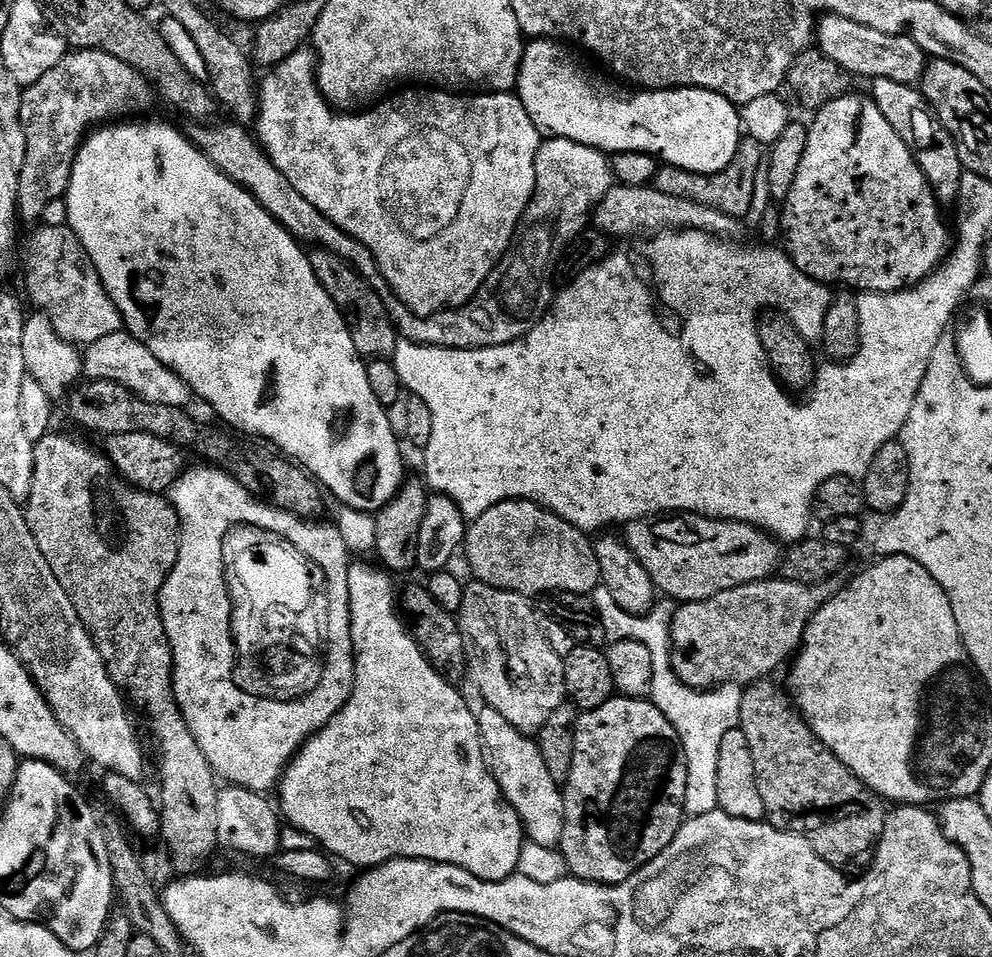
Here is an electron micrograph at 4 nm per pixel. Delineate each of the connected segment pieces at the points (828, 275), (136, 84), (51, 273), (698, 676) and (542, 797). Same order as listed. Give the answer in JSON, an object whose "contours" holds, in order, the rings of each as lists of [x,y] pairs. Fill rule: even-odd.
{"contours":[[[[845,94],[841,96],[841,99],[844,104],[836,102],[836,108],[827,104],[824,108],[819,109],[815,113],[816,121],[808,128],[808,145],[802,158],[804,172],[798,170],[797,176],[800,178],[800,184],[794,182],[792,186],[796,189],[796,196],[790,196],[792,198],[792,216],[788,216],[788,232],[782,236],[782,240],[792,240],[792,250],[786,255],[800,272],[804,272],[805,275],[811,276],[815,281],[823,282],[825,285],[844,286],[847,280],[852,280],[848,288],[859,290],[861,293],[896,292],[927,279],[943,264],[950,251],[948,228],[944,225],[943,218],[940,217],[939,210],[941,211],[941,209],[938,207],[938,201],[933,196],[929,182],[916,162],[916,157],[912,155],[906,142],[902,142],[902,138],[890,126],[890,122],[886,122],[886,118],[882,118],[876,103],[870,98],[864,97],[863,100],[862,97],[853,96],[853,94]],[[856,172],[860,172],[860,176],[864,176],[864,180],[856,180]]],[[[89,48],[69,51],[54,70],[27,85],[20,97],[20,121],[26,134],[28,164],[36,168],[71,165],[90,130],[107,125],[120,118],[115,116],[146,103],[148,92],[150,96],[150,85],[142,73],[108,52]]],[[[64,228],[39,229],[40,233],[32,240],[32,245],[28,248],[28,267],[26,272],[30,277],[30,300],[36,304],[41,313],[47,314],[52,320],[52,325],[56,333],[63,340],[69,340],[71,344],[77,346],[90,345],[108,334],[114,334],[125,327],[124,317],[116,308],[116,304],[110,298],[110,294],[104,289],[104,283],[96,273],[96,268],[92,261],[88,259],[76,235]]],[[[769,578],[677,607],[671,621],[671,660],[675,675],[685,685],[698,691],[709,691],[728,683],[747,686],[769,677],[766,675],[799,649],[805,626],[822,603],[816,591],[808,584]]],[[[484,706],[479,712],[484,715],[484,731],[480,733],[480,738],[482,740],[488,736],[487,744],[492,744],[490,756],[496,756],[496,764],[500,764],[500,776],[495,781],[498,784],[504,780],[500,790],[502,792],[508,788],[503,796],[505,801],[512,796],[508,804],[516,800],[511,809],[520,817],[527,839],[538,846],[559,849],[564,833],[564,793],[542,762],[539,743],[531,735],[520,732],[510,722],[506,722],[506,718],[502,718],[502,714],[492,708]]]]}

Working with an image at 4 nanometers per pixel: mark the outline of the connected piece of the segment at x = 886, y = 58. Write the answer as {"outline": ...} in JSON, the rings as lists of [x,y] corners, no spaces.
{"outline":[[[828,14],[821,20],[824,21],[822,21],[821,24],[819,21],[818,24],[818,51],[820,51],[826,58],[838,62],[838,66],[842,66],[845,72],[848,73],[849,77],[856,78],[856,76],[865,76],[865,81],[868,82],[873,80],[893,80],[894,82],[915,85],[917,83],[916,79],[923,74],[924,68],[926,72],[925,52],[906,34],[891,36],[882,30],[874,30],[870,26],[854,22],[845,16]]]}

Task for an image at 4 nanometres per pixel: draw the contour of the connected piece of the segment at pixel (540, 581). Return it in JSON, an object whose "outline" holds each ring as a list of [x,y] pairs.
{"outline":[[[509,498],[486,510],[478,519],[467,525],[462,541],[462,556],[468,559],[472,572],[481,584],[516,592],[520,596],[535,598],[543,592],[555,594],[569,592],[588,596],[601,585],[599,558],[596,557],[593,541],[585,533],[566,522],[555,512],[541,508],[533,500]]]}

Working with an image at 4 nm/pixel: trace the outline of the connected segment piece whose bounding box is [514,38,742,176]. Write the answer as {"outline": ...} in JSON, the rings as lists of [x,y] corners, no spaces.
{"outline":[[[552,38],[533,39],[523,45],[518,65],[515,91],[526,114],[530,114],[534,126],[541,133],[562,140],[578,138],[582,146],[596,148],[605,154],[641,152],[665,165],[681,168],[683,172],[697,172],[699,176],[713,176],[730,166],[736,151],[740,149],[742,112],[722,94],[705,88],[636,90],[633,96],[628,92],[615,92],[610,85],[583,72],[576,65],[575,58],[563,48],[565,45],[560,44],[555,44]]]}

